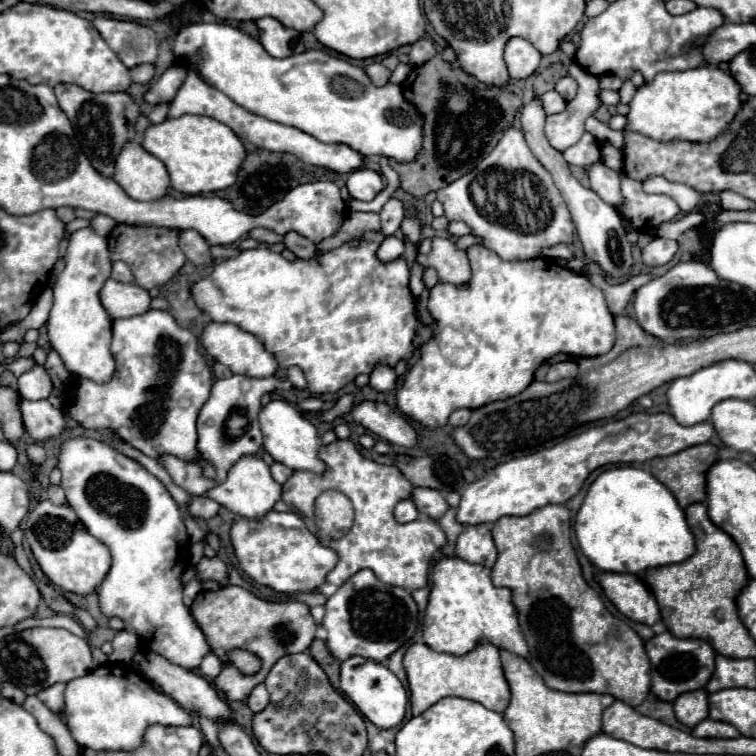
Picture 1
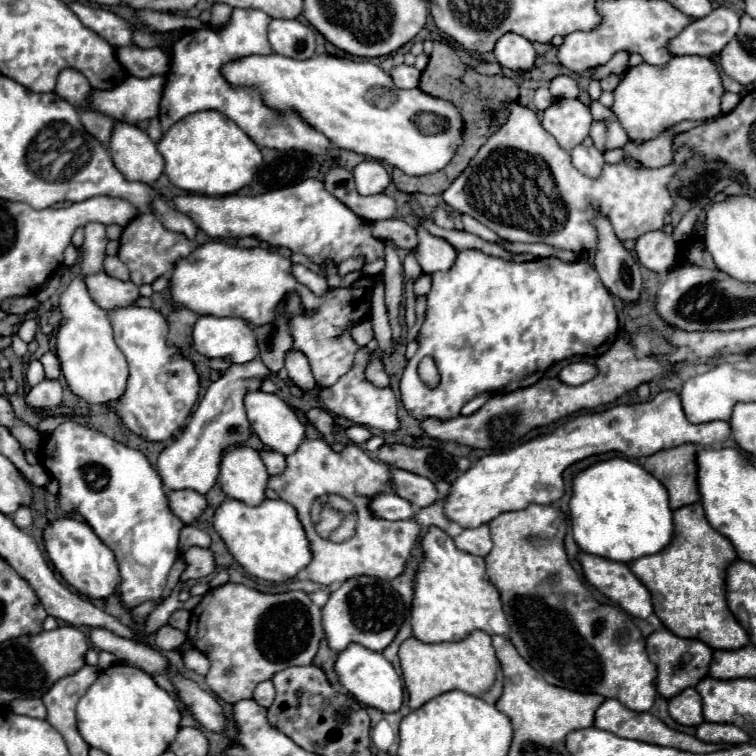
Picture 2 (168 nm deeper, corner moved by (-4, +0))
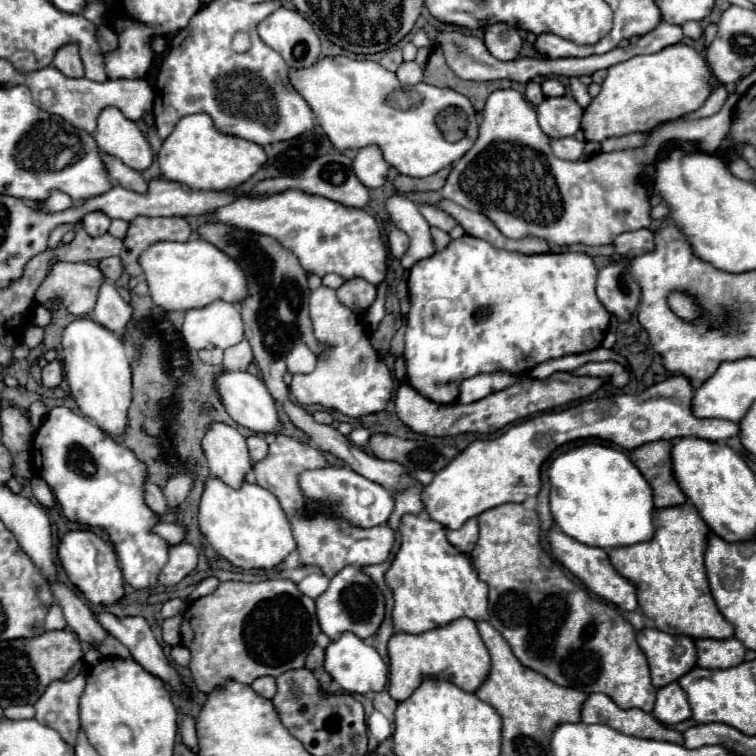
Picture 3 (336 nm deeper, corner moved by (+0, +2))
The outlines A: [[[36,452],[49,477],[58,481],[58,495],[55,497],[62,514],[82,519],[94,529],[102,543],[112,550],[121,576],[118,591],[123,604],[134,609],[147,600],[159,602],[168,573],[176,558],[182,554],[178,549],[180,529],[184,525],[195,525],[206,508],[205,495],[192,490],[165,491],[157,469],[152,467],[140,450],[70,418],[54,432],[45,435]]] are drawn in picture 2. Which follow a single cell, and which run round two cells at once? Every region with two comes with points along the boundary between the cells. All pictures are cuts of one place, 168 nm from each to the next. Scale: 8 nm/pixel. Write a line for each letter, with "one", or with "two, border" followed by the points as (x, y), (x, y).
A: two, border (167, 491), (165, 493), (167, 508), (184, 524)

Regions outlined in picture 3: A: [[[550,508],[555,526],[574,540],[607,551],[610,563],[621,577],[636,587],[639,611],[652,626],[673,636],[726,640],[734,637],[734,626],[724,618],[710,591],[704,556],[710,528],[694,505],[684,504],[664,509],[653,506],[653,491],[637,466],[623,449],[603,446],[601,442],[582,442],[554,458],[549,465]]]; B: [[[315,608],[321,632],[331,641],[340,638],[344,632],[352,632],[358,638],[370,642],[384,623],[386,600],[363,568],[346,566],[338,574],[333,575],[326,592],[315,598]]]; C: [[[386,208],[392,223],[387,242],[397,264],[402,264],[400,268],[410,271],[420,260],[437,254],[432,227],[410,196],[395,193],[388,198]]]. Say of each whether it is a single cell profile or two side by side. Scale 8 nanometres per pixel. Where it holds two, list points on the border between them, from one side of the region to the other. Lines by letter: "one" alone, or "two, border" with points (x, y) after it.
A: two, border (654, 508), (652, 520), (655, 531), (649, 539), (631, 545), (612, 547), (607, 551)
B: one
C: two, border (392, 225), (401, 229), (408, 239), (405, 251), (397, 260)

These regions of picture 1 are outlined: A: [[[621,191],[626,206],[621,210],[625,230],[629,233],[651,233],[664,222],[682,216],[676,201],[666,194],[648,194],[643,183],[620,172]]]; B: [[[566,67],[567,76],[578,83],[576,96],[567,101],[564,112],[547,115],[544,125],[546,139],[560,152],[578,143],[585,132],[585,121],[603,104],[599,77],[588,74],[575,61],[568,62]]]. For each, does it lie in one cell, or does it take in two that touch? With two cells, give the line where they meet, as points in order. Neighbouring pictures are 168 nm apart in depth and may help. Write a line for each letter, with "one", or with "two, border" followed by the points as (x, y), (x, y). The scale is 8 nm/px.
A: one
B: one

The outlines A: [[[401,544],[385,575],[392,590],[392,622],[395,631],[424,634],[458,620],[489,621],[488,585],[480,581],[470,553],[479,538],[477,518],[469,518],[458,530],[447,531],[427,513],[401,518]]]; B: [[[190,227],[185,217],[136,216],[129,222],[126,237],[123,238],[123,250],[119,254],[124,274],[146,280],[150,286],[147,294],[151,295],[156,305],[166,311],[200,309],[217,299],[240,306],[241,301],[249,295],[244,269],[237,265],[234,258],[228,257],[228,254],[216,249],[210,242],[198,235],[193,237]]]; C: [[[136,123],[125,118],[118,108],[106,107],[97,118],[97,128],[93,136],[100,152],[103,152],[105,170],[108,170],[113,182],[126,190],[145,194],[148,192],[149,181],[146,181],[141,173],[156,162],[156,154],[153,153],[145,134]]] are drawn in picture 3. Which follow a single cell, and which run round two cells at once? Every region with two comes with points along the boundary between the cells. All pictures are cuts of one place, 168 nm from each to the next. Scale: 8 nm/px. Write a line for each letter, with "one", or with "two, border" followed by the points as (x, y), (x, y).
A: two, border (447, 531), (446, 539), (457, 549), (468, 555)
B: two, border (192, 237), (185, 241), (162, 240), (152, 243), (138, 258), (143, 278)
C: two, border (103, 154), (111, 154), (118, 157), (126, 165), (141, 172)

